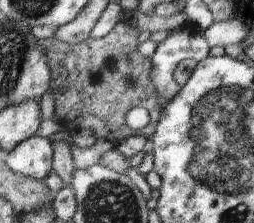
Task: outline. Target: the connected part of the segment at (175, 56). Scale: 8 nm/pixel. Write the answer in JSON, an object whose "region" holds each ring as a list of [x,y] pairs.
{"region":[[[193,21],[174,28],[171,34],[158,42],[152,56],[150,79],[157,90],[157,102],[161,110],[173,100],[180,87],[174,85],[173,72],[181,60],[193,58],[197,62],[209,56],[209,44]]]}

